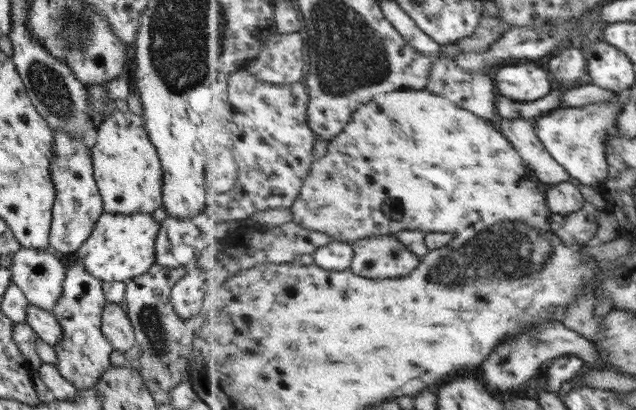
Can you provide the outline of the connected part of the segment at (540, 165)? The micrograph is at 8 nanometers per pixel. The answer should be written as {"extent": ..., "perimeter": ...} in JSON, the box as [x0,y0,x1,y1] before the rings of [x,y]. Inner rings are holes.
{"extent":[502,120,571,186],"perimeter":[[[502,120],[502,132],[534,170],[534,179],[546,186],[570,180],[571,174],[548,152],[536,134],[536,120]]]}

